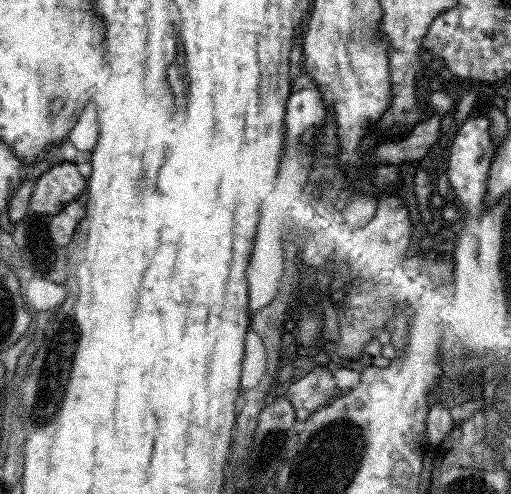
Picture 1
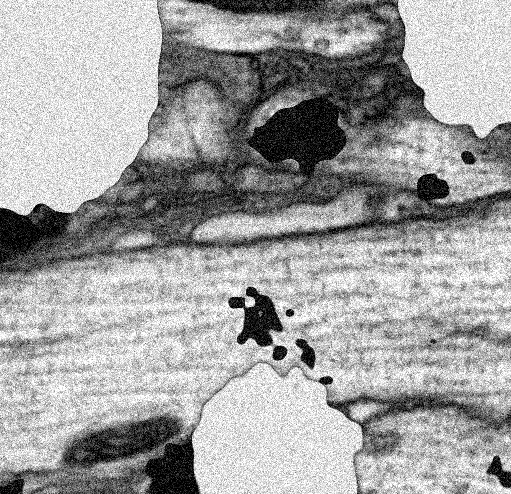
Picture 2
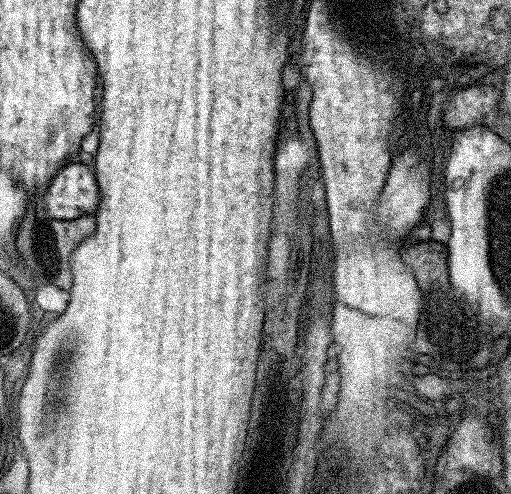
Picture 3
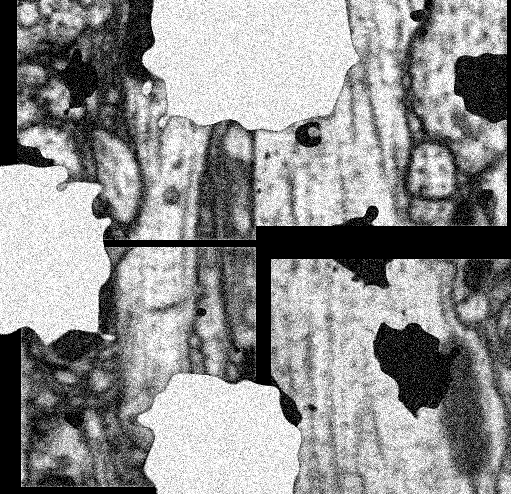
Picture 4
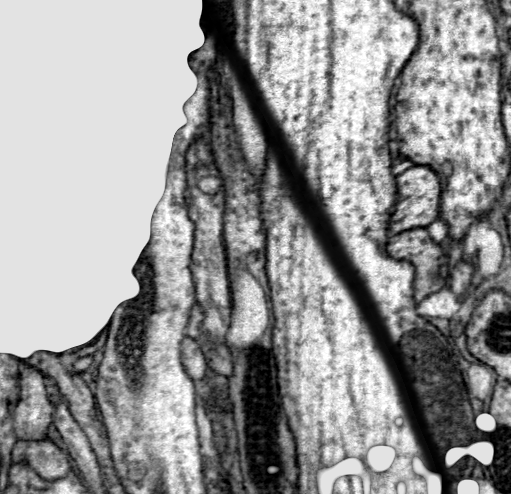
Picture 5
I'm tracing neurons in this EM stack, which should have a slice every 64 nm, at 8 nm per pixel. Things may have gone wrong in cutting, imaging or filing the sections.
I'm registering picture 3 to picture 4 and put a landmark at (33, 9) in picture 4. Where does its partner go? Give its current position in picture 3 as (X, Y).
(494, 16)

